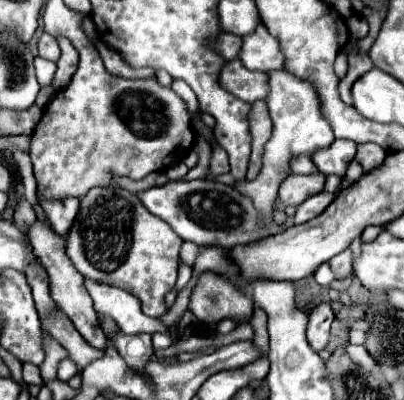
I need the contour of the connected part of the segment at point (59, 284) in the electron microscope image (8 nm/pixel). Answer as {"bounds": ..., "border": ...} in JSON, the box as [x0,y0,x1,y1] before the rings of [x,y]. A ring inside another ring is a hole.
{"bounds":[28,219,106,349],"border":[[[36,219],[30,229],[28,229],[28,239],[34,247],[34,253],[38,255],[40,263],[46,267],[48,273],[48,281],[50,281],[50,291],[54,301],[58,301],[58,305],[64,309],[64,313],[70,317],[70,321],[74,323],[74,327],[80,331],[80,335],[96,349],[106,349],[106,335],[104,331],[98,327],[98,319],[96,319],[96,311],[92,307],[90,295],[86,293],[84,287],[84,277],[78,273],[78,269],[74,269],[74,263],[66,257],[66,241],[64,237],[58,237],[58,233],[54,233],[52,225],[48,221],[40,221]]]}

